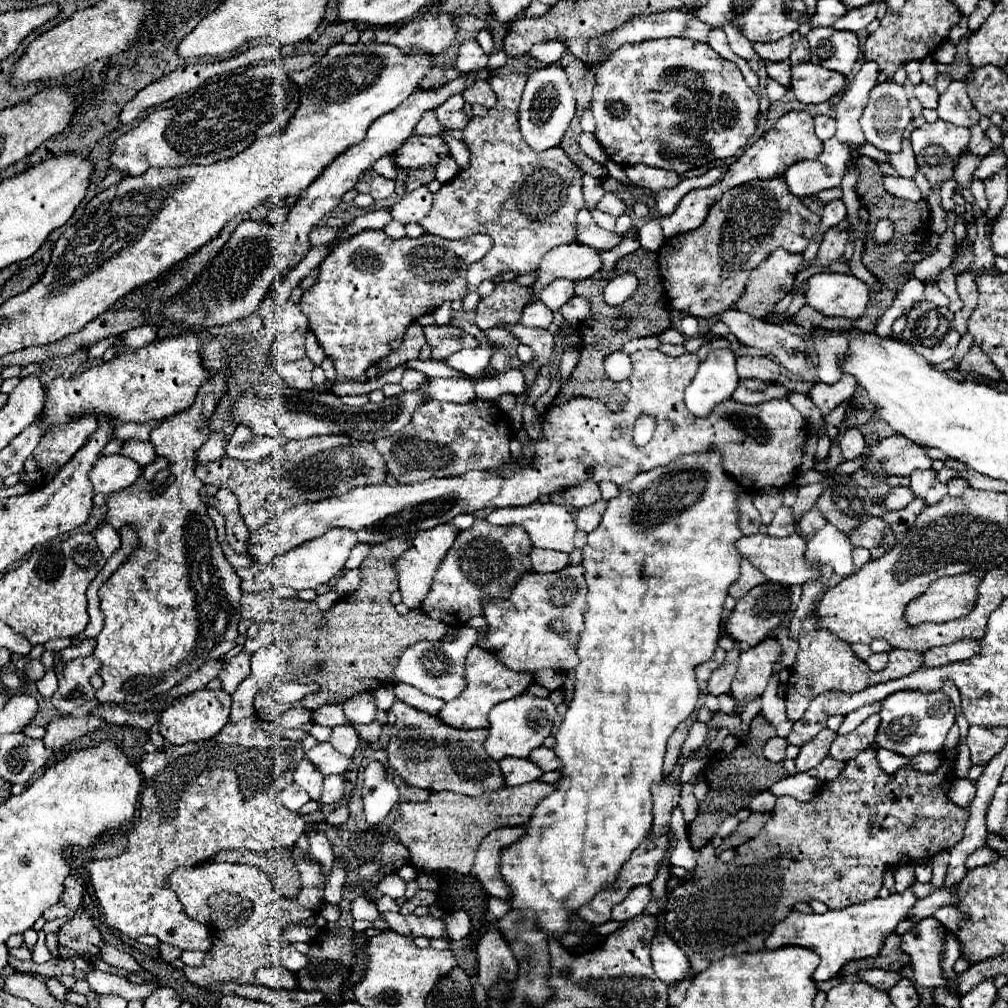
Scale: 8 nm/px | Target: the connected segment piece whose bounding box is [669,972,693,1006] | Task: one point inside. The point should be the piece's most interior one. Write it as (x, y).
(676, 995)

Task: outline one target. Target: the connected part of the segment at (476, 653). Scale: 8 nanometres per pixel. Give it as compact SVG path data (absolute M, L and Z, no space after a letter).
M473 646L467 654L467 662L465 662L465 692L461 692L461 696L457 696L451 702L445 702L445 706L437 712L439 720L445 722L447 726L453 728L487 728L487 714L489 710L503 702L503 700L511 700L517 694L521 694L531 682L533 676L525 674L525 672L509 672L509 668L503 668L503 664L499 660L495 660L495 656L491 652L483 652L481 648Z

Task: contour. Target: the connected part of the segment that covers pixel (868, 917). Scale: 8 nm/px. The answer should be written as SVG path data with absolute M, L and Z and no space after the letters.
M909 886L901 894L891 894L889 898L873 898L869 902L859 902L843 910L827 910L825 914L803 914L793 910L785 920L773 928L769 940L765 940L765 948L773 950L779 946L803 946L819 954L821 964L813 972L813 980L829 980L837 976L837 972L851 960L877 958L885 944L885 938L895 932L897 924L909 914L919 898Z

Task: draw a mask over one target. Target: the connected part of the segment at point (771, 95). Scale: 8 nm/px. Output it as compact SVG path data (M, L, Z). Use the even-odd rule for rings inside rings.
M768 78L766 82L772 82L766 83L766 90L770 103L774 103L775 101L781 99L787 91L786 88L784 88L778 82L775 82L775 80L771 78Z

